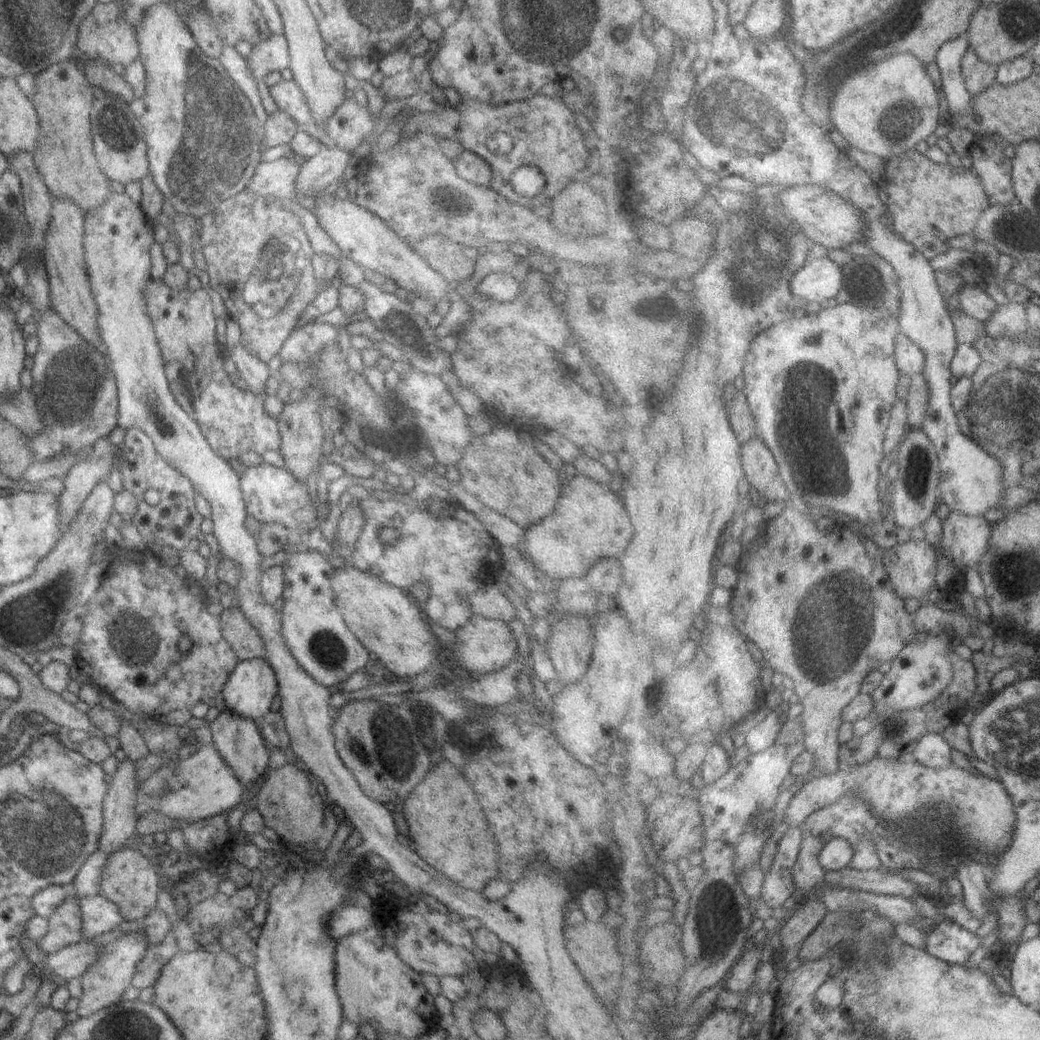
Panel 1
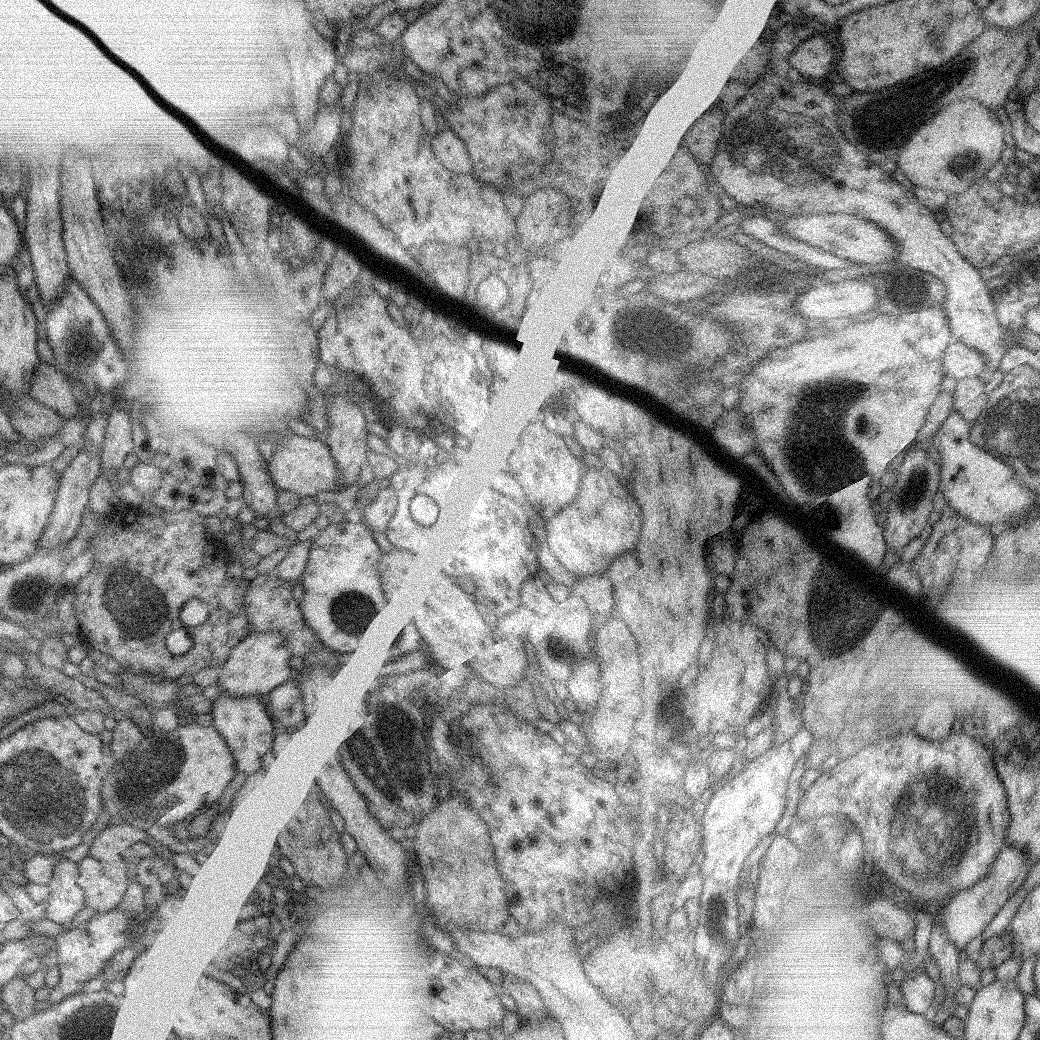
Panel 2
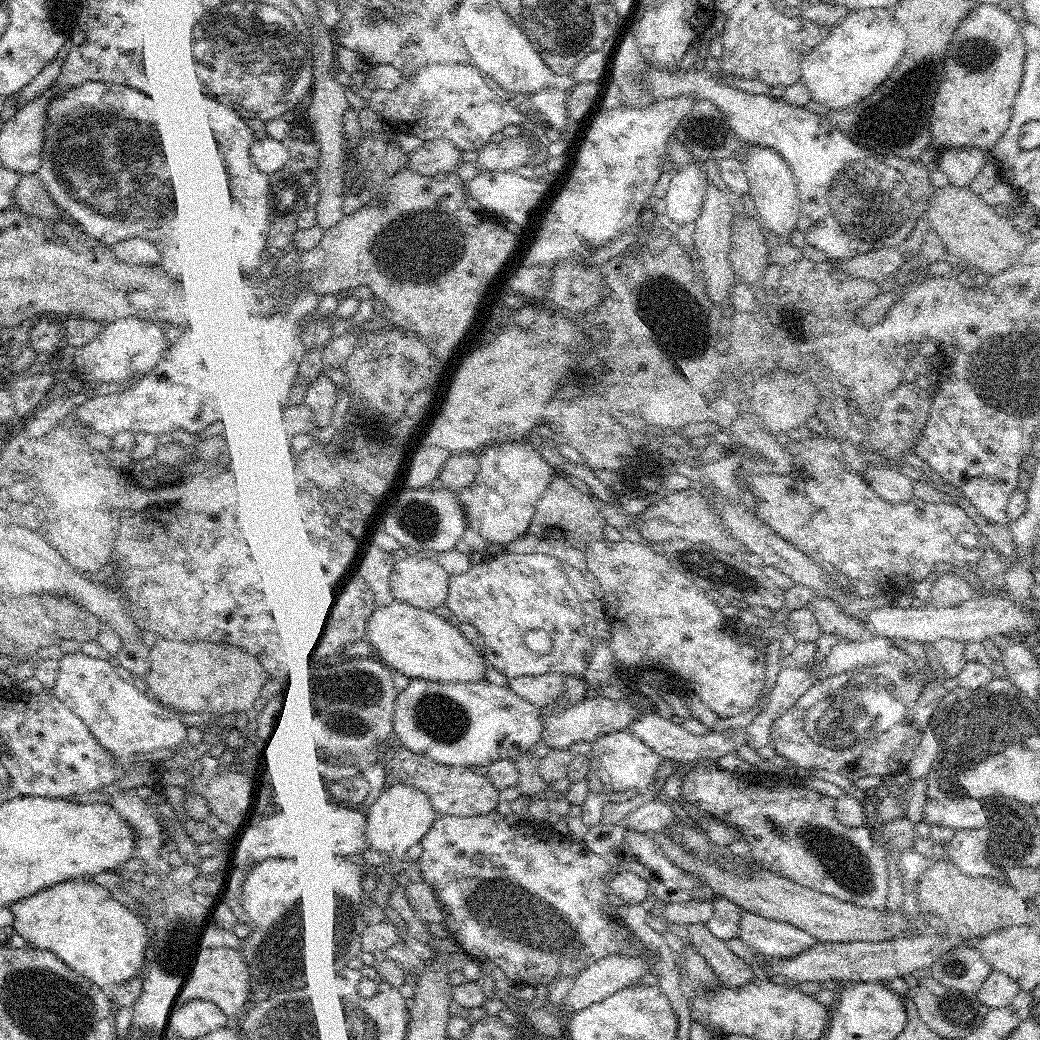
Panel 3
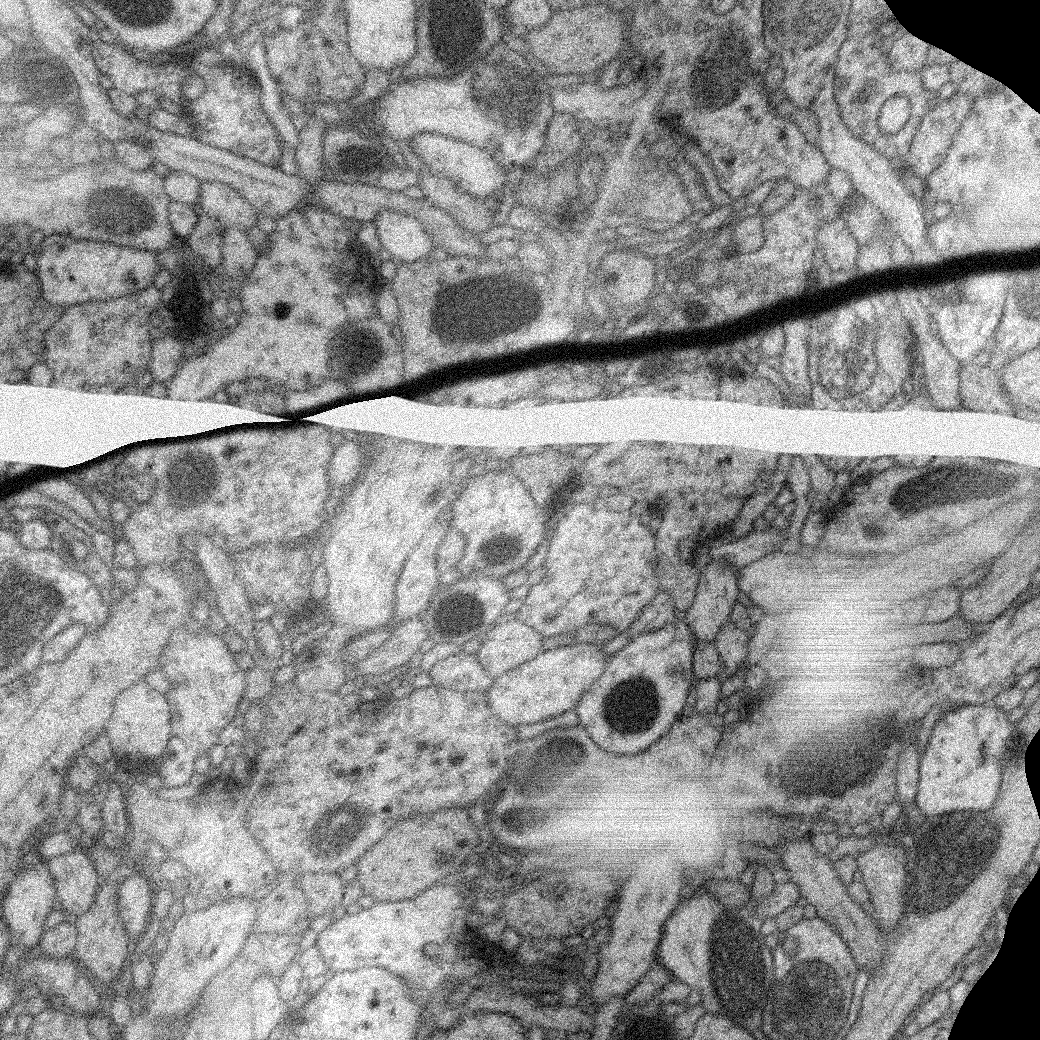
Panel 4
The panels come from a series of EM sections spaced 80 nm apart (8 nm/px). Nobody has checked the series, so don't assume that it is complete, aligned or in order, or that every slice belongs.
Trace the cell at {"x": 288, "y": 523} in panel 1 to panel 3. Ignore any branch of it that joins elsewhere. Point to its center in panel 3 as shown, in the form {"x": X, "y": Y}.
{"x": 622, "y": 763}

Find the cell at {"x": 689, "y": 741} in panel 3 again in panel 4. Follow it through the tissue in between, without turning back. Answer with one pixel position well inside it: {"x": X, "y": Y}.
{"x": 754, "y": 545}

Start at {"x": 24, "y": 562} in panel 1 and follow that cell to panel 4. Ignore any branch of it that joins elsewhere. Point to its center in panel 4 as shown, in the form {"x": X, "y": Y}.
{"x": 961, "y": 765}

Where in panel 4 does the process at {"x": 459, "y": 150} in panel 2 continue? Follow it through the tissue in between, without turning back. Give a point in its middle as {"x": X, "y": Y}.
{"x": 749, "y": 236}

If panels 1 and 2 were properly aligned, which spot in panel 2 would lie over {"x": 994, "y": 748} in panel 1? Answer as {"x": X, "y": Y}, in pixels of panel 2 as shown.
{"x": 1000, "y": 721}

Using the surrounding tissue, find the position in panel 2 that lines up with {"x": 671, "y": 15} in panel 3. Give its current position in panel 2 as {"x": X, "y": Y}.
{"x": 1035, "y": 293}

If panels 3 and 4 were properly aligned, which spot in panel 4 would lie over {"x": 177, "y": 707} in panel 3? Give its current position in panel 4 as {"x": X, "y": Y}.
{"x": 417, "y": 886}

